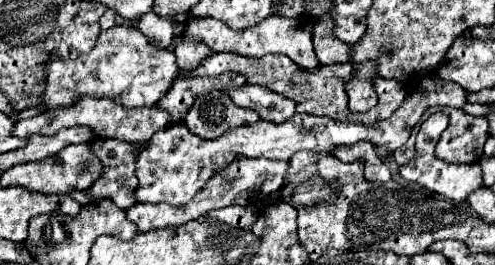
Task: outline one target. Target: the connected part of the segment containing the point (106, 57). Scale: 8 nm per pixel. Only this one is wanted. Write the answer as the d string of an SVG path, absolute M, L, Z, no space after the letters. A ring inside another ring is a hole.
M115 25L101 31L95 47L83 57L71 61L61 59L59 55L49 55L41 67L45 71L45 91L41 93L43 101L37 105L41 113L55 111L55 107L69 107L85 95L97 99L117 99L117 103L129 109L151 107L171 89L177 75L173 51L149 45L139 29L127 25Z

